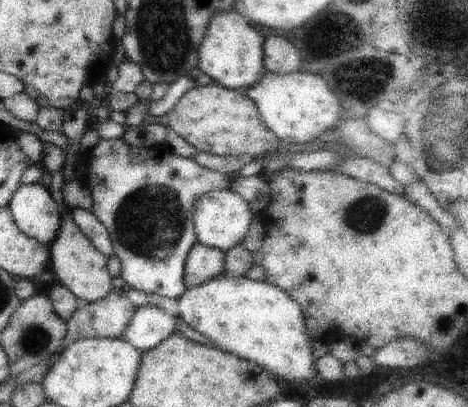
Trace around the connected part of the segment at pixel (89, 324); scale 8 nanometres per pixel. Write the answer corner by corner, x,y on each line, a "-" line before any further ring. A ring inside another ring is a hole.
111,291
105,298
82,302
69,320
69,331
65,344
81,338
121,338
127,324
133,318
136,305
123,298
119,292

